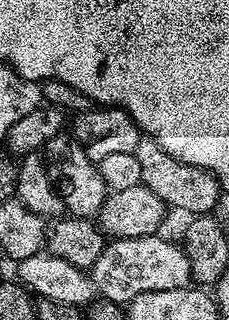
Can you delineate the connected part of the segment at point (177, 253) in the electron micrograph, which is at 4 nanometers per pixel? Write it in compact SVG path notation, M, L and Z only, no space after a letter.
M158 234L139 238L116 238L107 241L100 256L88 271L94 289L103 299L128 304L140 292L185 290L191 285L190 265L185 249L174 242L165 242Z

